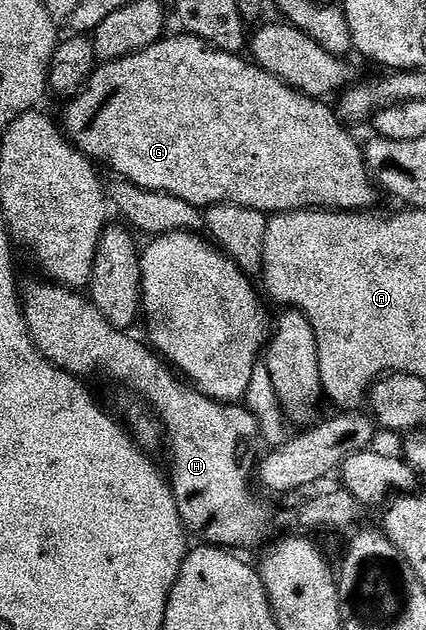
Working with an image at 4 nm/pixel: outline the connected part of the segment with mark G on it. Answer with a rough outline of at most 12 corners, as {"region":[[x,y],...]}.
{"region":[[190,34],[106,61],[62,127],[201,210],[362,212],[322,99]]}

